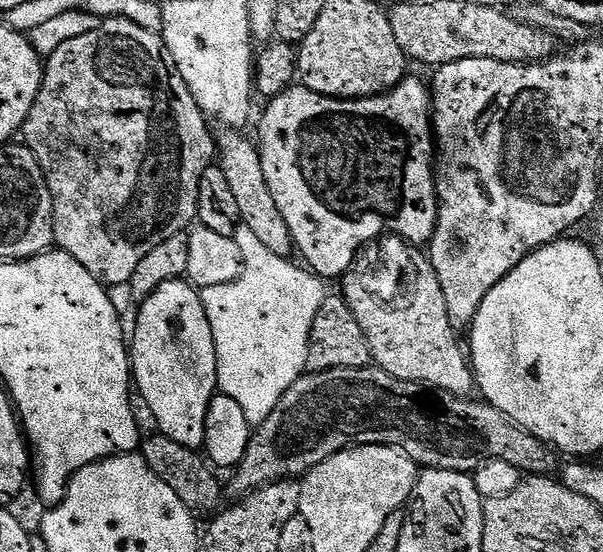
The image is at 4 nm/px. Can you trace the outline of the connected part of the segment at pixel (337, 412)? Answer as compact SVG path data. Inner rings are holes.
M363 367L360 369L330 369L327 373L311 373L298 378L296 383L292 383L292 387L288 387L288 391L284 391L284 395L280 399L280 403L276 403L276 407L272 411L272 415L268 415L268 419L264 419L262 425L257 426L250 434L250 442L248 443L248 451L244 451L244 459L236 466L234 478L230 481L230 489L228 485L228 493L231 498L241 499L253 489L259 489L265 485L271 485L273 481L284 481L287 479L301 479L316 468L320 463L324 463L332 455L341 453L344 449L351 447L359 447L358 445L367 445L373 447L375 445L388 445L397 447L402 452L408 454L413 459L415 465L425 467L427 470L435 471L434 469L451 469L451 474L466 475L478 468L484 461L503 461L504 463L512 463L512 467L516 467L526 475L546 475L551 472L550 468L554 465L554 457L556 458L555 450L550 446L545 445L540 439L533 437L528 431L524 431L511 421L509 416L503 410L497 409L496 406L487 403L485 400L477 399L478 401L470 401L469 396L457 397L451 393L444 392L443 389L432 389L429 385L421 385L420 383L412 383L411 381L401 381L392 375L385 373L383 369L377 367Z

